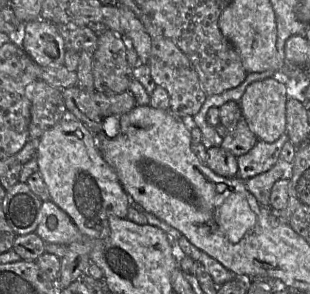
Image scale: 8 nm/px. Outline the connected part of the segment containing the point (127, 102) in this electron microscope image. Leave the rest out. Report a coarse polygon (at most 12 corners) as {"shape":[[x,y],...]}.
{"shape":[[75,85],[63,89],[68,114],[93,134],[106,118],[137,106],[128,90],[105,95]]}

